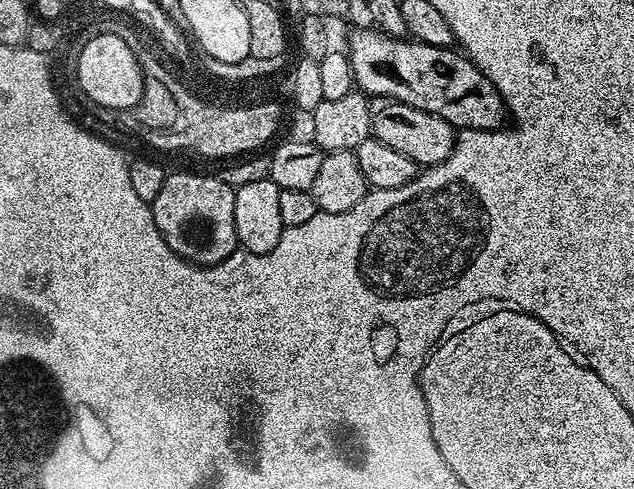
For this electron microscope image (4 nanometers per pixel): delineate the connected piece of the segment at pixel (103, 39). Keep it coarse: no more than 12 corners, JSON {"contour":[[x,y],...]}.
{"contour":[[122,37],[79,50],[76,79],[115,113],[138,104],[146,77]]}

